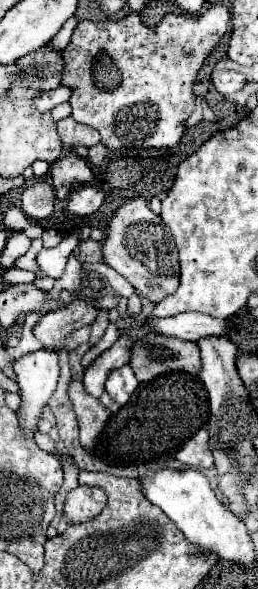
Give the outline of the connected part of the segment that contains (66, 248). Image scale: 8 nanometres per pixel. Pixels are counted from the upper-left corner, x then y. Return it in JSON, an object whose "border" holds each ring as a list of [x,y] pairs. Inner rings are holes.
{"border":[[[71,234],[71,236],[63,238],[59,246],[55,246],[55,248],[43,248],[43,250],[39,252],[39,256],[37,256],[39,268],[41,268],[47,276],[59,280],[59,278],[63,276],[63,272],[65,272],[67,256],[75,250],[77,244],[79,244],[79,238],[77,238],[75,234]]]}

